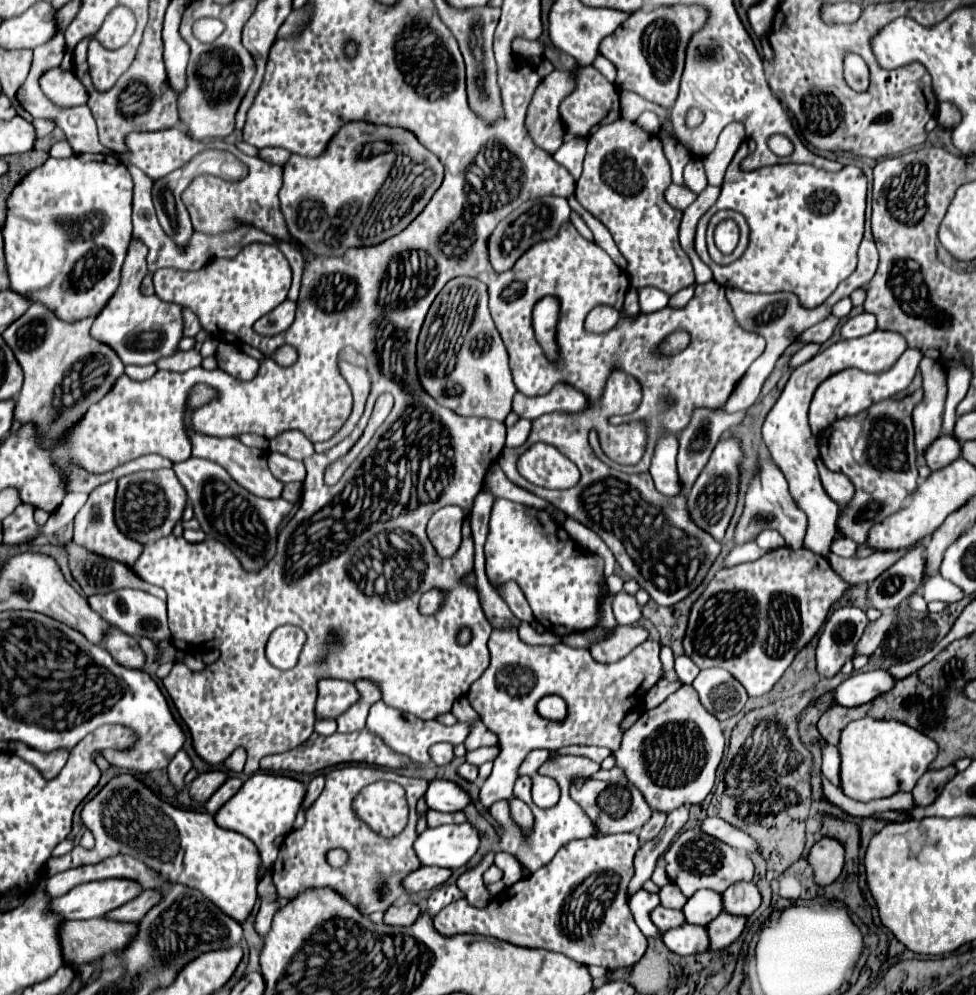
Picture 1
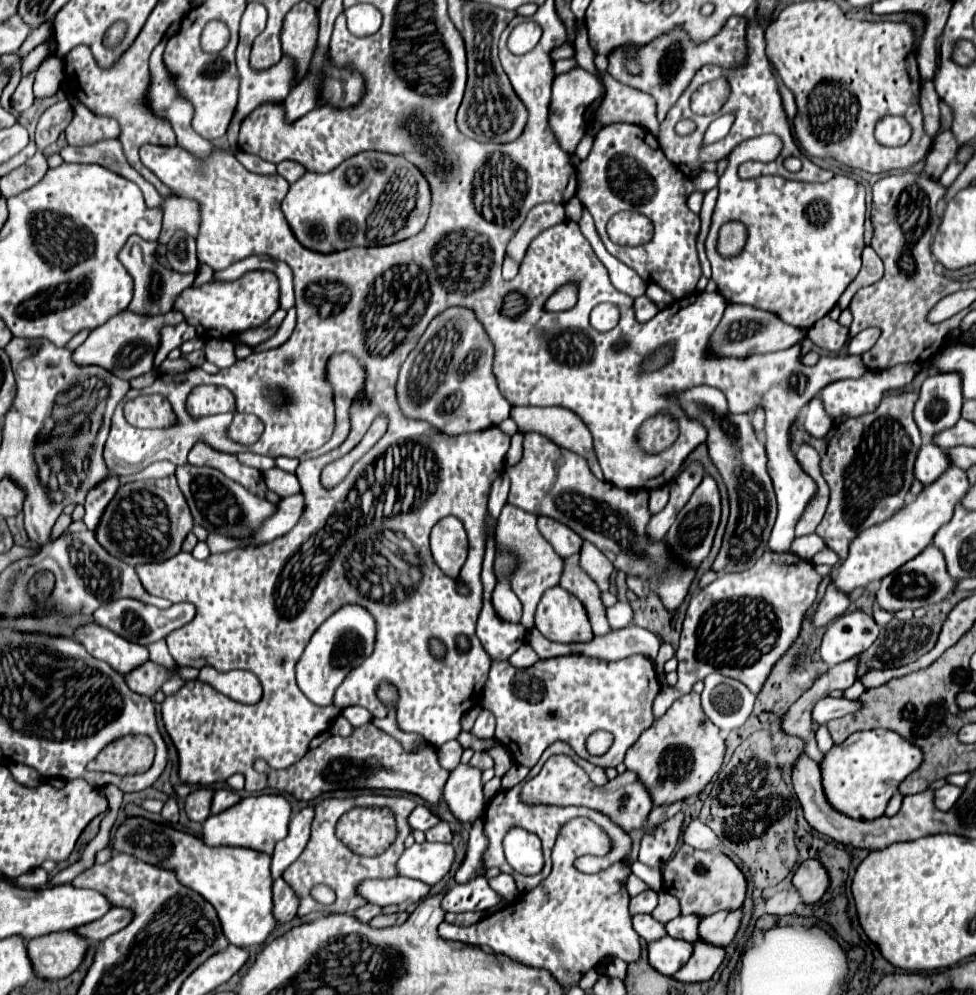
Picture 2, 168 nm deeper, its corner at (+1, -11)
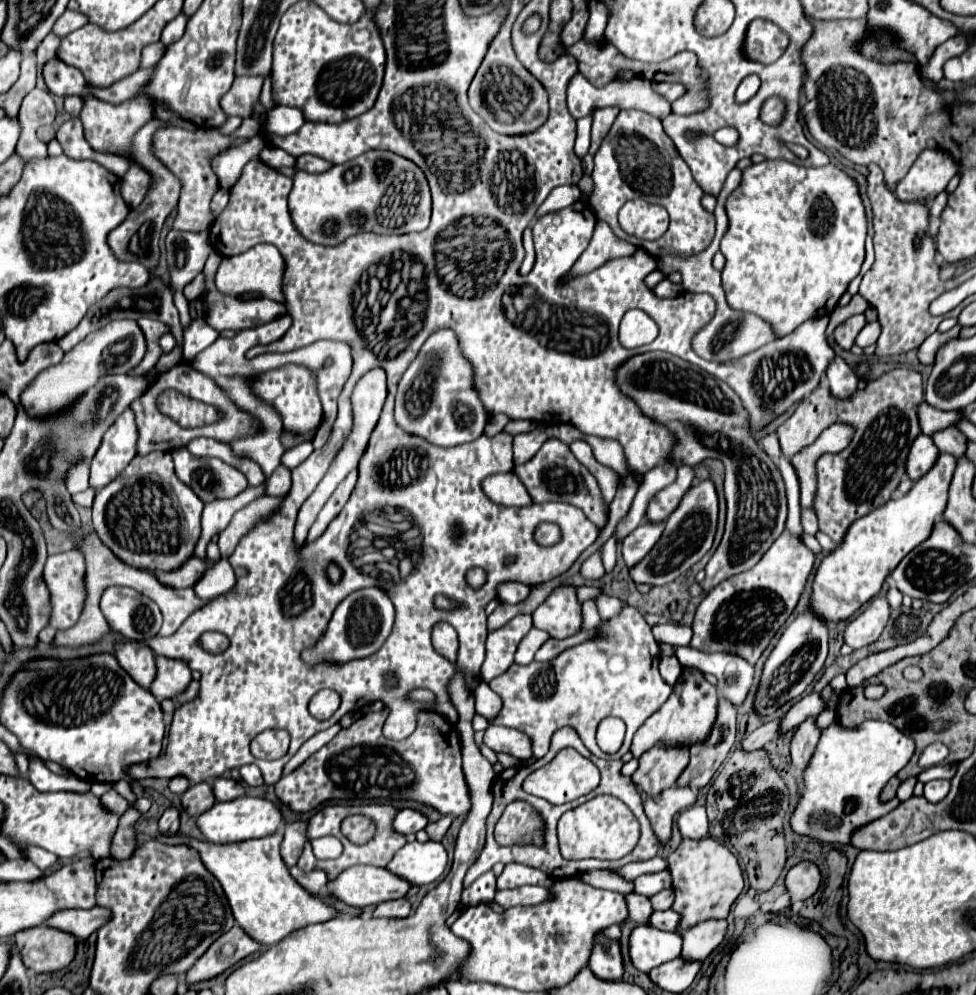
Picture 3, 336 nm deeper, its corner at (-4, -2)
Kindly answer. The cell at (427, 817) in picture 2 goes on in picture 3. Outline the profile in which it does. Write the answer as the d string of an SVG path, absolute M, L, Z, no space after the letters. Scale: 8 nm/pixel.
M409 808L397 812L395 818L393 818L393 824L391 824L393 832L403 834L403 836L415 834L415 832L423 830L425 826L427 826L427 818L423 814L419 814L419 812L415 812L415 810L409 810Z

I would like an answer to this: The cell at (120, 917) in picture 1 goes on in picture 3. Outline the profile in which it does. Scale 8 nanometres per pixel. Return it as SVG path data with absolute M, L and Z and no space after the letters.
M95 906L91 910L63 908L61 912L55 912L53 916L49 916L45 920L45 926L57 928L61 932L69 932L77 940L85 940L93 932L97 932L97 928L101 928L101 924L105 924L105 920L109 920L109 910L101 908L101 906Z

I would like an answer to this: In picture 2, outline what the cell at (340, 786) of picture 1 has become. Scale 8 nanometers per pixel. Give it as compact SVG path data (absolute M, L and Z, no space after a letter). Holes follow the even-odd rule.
M358 795L358 797L346 797L346 799L336 799L336 797L328 797L316 803L316 817L312 821L312 837L306 845L306 849L302 851L302 855L298 857L298 861L294 861L286 871L284 871L284 881L288 881L288 885L292 887L292 891L298 897L298 915L310 915L310 913L354 913L356 909L368 905L368 901L358 893L358 885L366 879L390 879L396 877L396 863L400 859L400 855L404 853L404 839L412 833L410 825L408 825L408 815L412 813L412 809L416 807L416 803L406 797L406 795ZM358 805L378 805L378 807L388 807L394 811L396 815L396 825L398 825L398 837L392 843L392 847L378 855L378 857L362 857L358 853L354 853L352 849L348 849L342 841L338 841L334 827L338 823L338 819L352 807ZM318 883L324 883L328 887L332 887L336 891L336 901L332 905L320 905L314 903L314 899L310 897L310 889Z

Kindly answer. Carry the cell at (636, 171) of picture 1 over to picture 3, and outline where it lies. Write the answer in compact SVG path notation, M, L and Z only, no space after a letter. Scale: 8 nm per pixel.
M621 110L615 118L609 134L605 136L601 148L595 154L593 168L593 194L589 196L589 206L599 220L609 222L613 232L621 238L621 226L617 222L617 212L625 204L625 200L643 198L647 202L661 204L667 208L671 224L669 230L659 240L627 240L633 246L655 252L655 260L665 254L681 254L689 256L701 252L709 246L715 234L715 218L713 214L701 208L701 186L693 180L689 166L673 148L673 142L665 134L661 120L643 112L643 110Z

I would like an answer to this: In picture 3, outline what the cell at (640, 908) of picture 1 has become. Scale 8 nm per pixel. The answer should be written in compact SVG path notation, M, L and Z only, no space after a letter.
M661 870L661 872L653 872L653 874L643 874L633 884L635 884L635 892L637 894L653 896L655 892L671 888L671 874L669 874L669 870Z

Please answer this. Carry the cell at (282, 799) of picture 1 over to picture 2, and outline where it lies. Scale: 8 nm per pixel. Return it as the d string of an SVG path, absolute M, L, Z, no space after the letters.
M252 795L240 799L234 807L226 809L224 813L210 815L204 821L202 839L206 845L234 845L234 847L248 847L254 851L262 851L266 855L274 853L274 847L280 839L288 835L288 821L290 821L290 803L282 795Z

